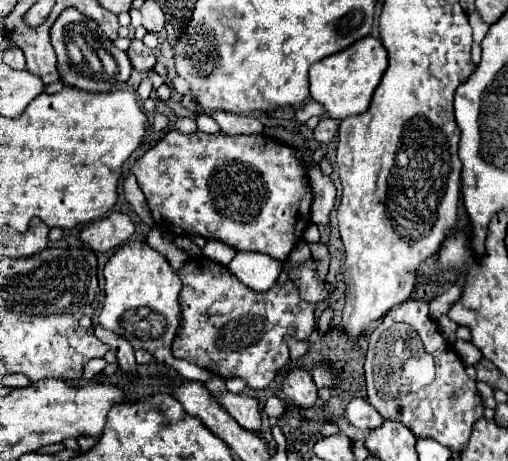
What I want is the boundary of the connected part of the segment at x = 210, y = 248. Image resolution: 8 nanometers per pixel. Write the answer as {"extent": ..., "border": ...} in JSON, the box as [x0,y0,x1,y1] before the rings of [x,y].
{"extent":[203,241,237,265],"border":[[[207,241],[207,245],[203,247],[203,253],[205,253],[209,259],[227,265],[227,263],[235,257],[237,251],[235,251],[233,247],[229,247],[229,245],[223,245],[221,241]]]}

